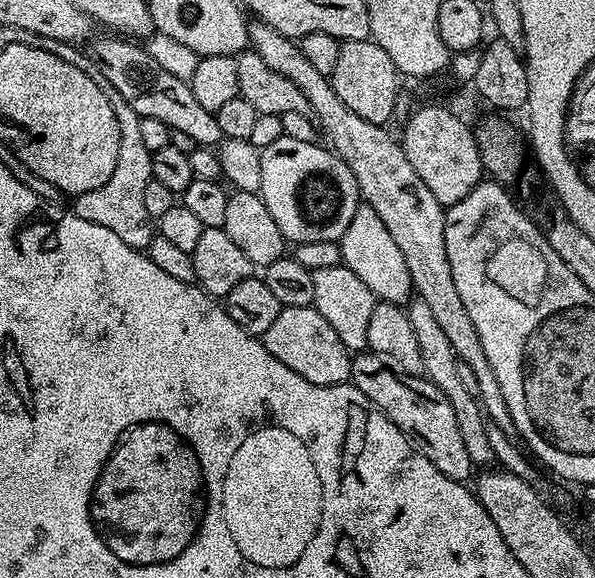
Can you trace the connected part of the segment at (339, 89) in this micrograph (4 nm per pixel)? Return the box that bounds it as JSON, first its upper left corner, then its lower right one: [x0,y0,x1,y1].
[331,38,399,126]

